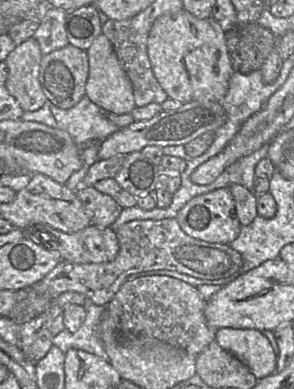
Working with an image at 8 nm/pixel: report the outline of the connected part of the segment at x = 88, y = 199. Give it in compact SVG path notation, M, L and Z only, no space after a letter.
M93 186L79 187L75 194L83 207L91 213L91 225L98 229L110 228L122 210L113 198Z

